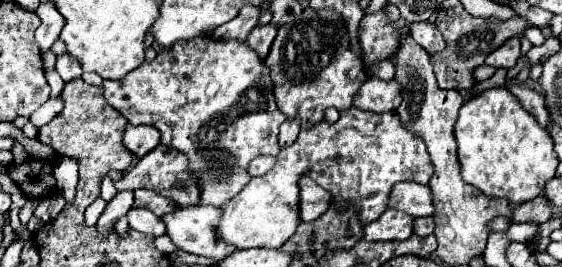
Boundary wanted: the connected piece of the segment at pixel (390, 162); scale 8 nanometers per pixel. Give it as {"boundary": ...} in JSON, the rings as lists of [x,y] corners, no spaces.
{"boundary":[[[347,109],[333,125],[321,121],[315,127],[301,131],[291,147],[281,149],[273,169],[261,177],[253,177],[243,191],[225,205],[217,235],[223,243],[238,250],[281,247],[299,223],[299,175],[309,175],[330,191],[338,207],[355,203],[361,221],[371,223],[387,209],[387,195],[397,181],[427,183],[431,173],[433,165],[423,141],[405,131],[395,113]]]}

